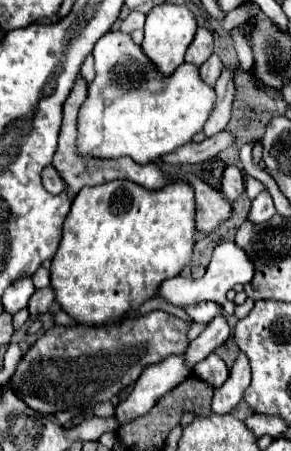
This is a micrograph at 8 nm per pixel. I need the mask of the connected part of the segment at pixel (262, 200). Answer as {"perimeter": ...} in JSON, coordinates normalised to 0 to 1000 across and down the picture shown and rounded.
{"perimeter":[[[890,430],[890,435],[863,448],[849,488],[856,488],[863,497],[904,497],[904,492],[918,492],[938,475],[945,475],[945,457],[938,457],[931,435],[924,435],[924,430]]]}

